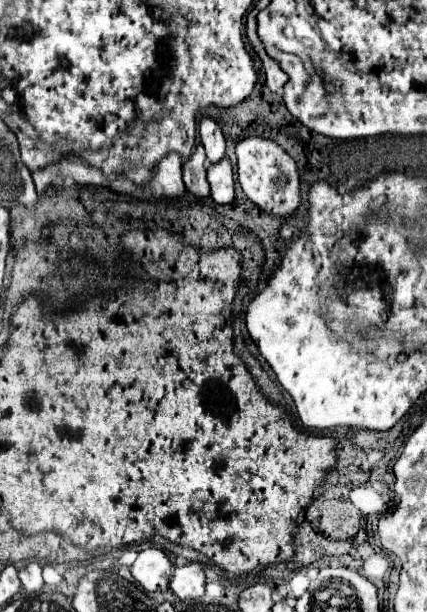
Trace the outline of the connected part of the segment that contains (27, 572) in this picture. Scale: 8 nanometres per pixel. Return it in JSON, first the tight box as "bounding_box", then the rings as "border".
{"bounding_box":[18,563,44,595],"border":[[[28,563],[28,565],[26,565],[24,569],[20,569],[20,573],[18,573],[24,589],[26,589],[30,595],[32,595],[32,593],[38,593],[38,591],[42,589],[42,585],[44,585],[40,571],[42,571],[42,567],[40,567],[38,563]]]}

